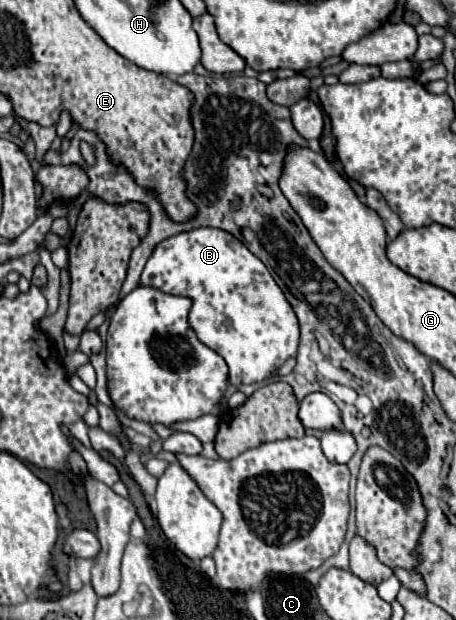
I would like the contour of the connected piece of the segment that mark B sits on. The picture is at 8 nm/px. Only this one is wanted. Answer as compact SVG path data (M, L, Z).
M196 227L178 235L172 235L158 243L140 275L142 287L154 287L168 295L180 295L192 299L188 323L206 347L214 349L228 365L228 385L262 383L278 375L278 367L288 357L296 357L300 327L282 289L272 279L266 265L248 251L248 247L234 235L214 227Z

